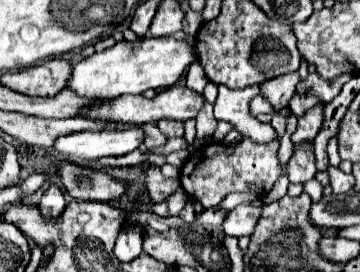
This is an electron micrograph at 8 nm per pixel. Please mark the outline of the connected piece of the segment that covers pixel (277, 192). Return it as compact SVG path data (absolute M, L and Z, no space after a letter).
M284 173L275 183L274 187L262 197L264 204L270 204L284 197L287 194L289 184L287 173Z

